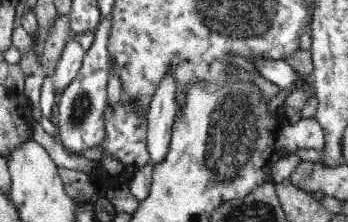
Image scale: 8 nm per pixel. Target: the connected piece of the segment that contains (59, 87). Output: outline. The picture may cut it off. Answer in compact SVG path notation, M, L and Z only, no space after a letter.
M67 40L64 48L64 55L58 62L55 73L52 75L53 92L56 96L62 96L66 92L66 88L74 82L74 78L78 76L84 58L82 47L76 40L72 40L72 42Z

